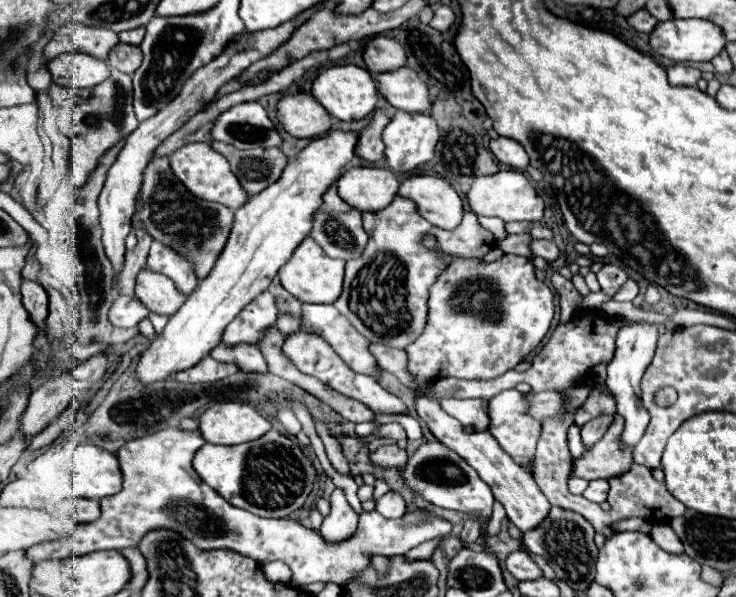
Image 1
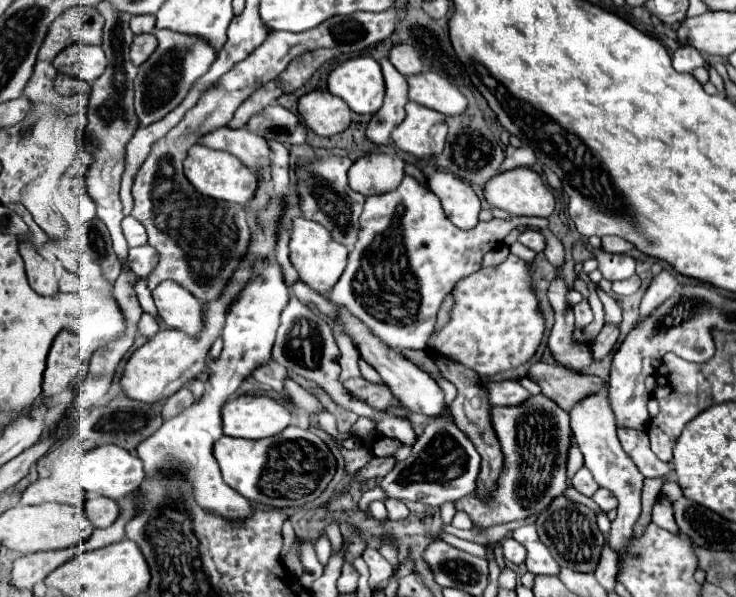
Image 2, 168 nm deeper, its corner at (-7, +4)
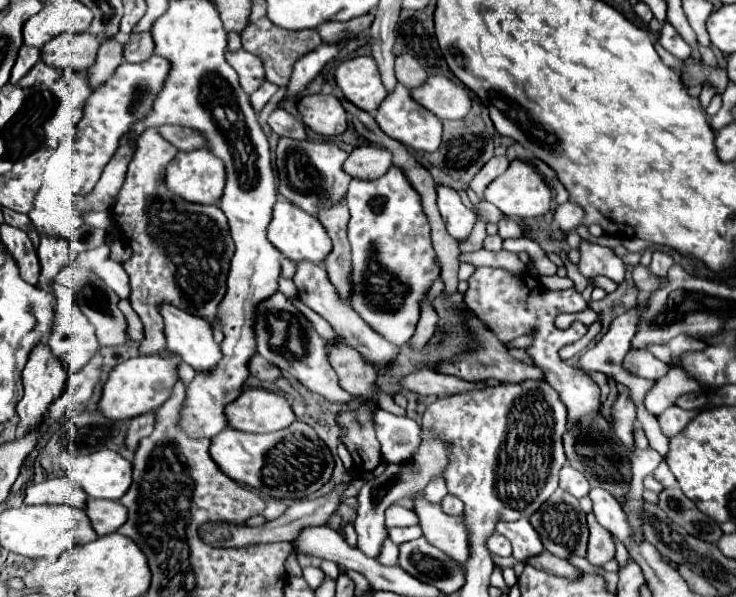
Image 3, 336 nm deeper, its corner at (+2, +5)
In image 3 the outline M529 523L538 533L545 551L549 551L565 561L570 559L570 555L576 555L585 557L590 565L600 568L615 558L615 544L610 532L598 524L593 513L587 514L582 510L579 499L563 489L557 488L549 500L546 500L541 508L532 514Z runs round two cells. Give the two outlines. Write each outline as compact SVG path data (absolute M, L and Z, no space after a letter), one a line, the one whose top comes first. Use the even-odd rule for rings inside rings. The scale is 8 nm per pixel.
M557 488L556 491L537 509L529 523L538 533L542 546L545 551L553 553L556 557L563 558L565 561L570 559L570 555L585 557L589 543L589 530L587 524L587 513L582 510L579 499L571 493Z
M593 513L587 514L587 524L589 543L585 558L588 559L590 565L600 568L615 558L615 544L612 541L610 532L598 524L596 516Z

